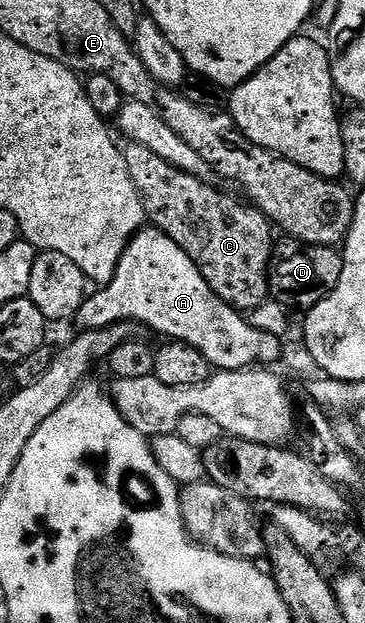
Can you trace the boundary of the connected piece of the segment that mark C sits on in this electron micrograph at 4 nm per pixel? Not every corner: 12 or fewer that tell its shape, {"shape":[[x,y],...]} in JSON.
{"shape":[[122,152],[150,226],[221,301],[267,302],[271,220],[169,165]]}

